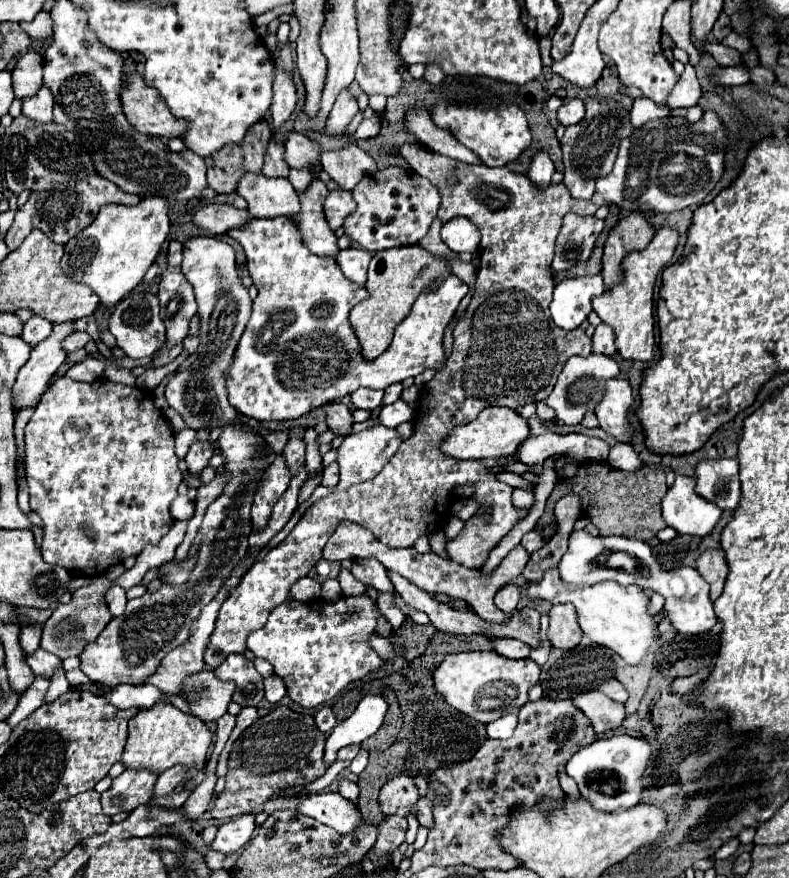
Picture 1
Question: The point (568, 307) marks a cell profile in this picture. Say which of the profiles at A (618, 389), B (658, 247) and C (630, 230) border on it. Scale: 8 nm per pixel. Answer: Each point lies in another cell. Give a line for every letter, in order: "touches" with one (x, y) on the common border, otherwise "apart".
A: apart
B: touches (594, 297)
C: touches (603, 281)

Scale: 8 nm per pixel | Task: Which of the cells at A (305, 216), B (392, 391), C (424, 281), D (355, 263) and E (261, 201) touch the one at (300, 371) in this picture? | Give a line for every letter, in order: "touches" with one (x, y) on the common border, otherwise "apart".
A: touches (305, 244)
B: touches (391, 384)
C: touches (394, 329)
D: touches (344, 275)
E: touches (271, 217)

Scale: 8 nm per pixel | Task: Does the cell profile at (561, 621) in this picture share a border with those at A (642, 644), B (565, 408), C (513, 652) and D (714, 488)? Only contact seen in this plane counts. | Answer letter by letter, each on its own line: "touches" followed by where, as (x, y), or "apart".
A: touches (575, 613)
B: apart
C: apart
D: apart

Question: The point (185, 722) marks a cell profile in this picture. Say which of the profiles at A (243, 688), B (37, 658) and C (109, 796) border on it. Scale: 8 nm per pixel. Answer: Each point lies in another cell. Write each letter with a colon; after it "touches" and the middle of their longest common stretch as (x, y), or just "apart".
A: apart
B: apart
C: touches (146, 768)

